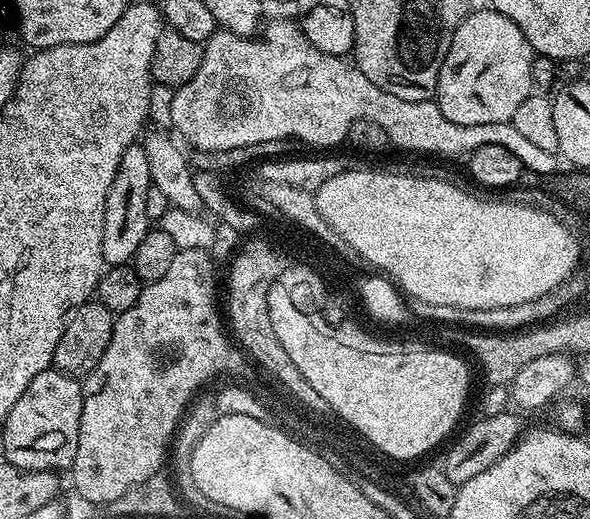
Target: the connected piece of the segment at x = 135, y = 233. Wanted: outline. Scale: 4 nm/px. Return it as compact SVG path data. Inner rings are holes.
M144 145L128 146L123 152L123 160L115 172L115 180L111 180L111 188L105 201L103 216L103 260L109 266L124 266L132 263L136 248L142 243L151 229L151 221L147 216L147 194L152 183L148 170L147 152Z

